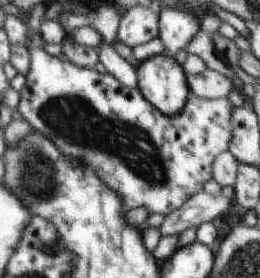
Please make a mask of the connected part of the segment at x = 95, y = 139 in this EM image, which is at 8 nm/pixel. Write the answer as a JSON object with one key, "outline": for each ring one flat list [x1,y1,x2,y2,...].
{"outline":[[27,23,24,24,31,41,27,51,31,55,32,67,26,87,19,92,17,111,33,129,56,144,67,158,97,167,101,179,125,195,125,207,129,207,129,211,141,207,149,214,167,216,184,207,190,198,203,190,205,183,213,178,216,160,230,150,236,109,231,99,204,99,191,93,183,112,173,116,163,114,145,99,138,87,125,87,113,75,101,75,93,68,81,68,66,59,49,55,42,37,31,32]]}

